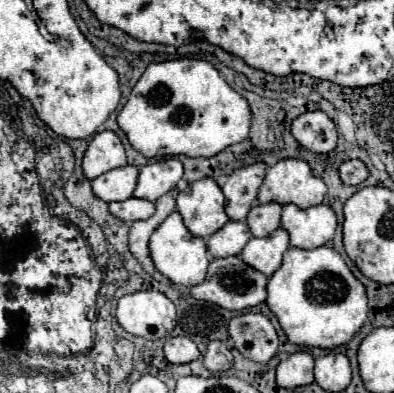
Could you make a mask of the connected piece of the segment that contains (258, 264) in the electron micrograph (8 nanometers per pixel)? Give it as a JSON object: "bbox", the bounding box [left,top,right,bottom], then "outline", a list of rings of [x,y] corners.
{"bbox":[241,228,289,276],"outline":[[[277,228],[265,238],[251,238],[243,252],[241,258],[245,264],[253,266],[255,270],[263,272],[265,276],[273,276],[273,272],[281,266],[283,254],[289,248],[289,236],[287,230]]]}

